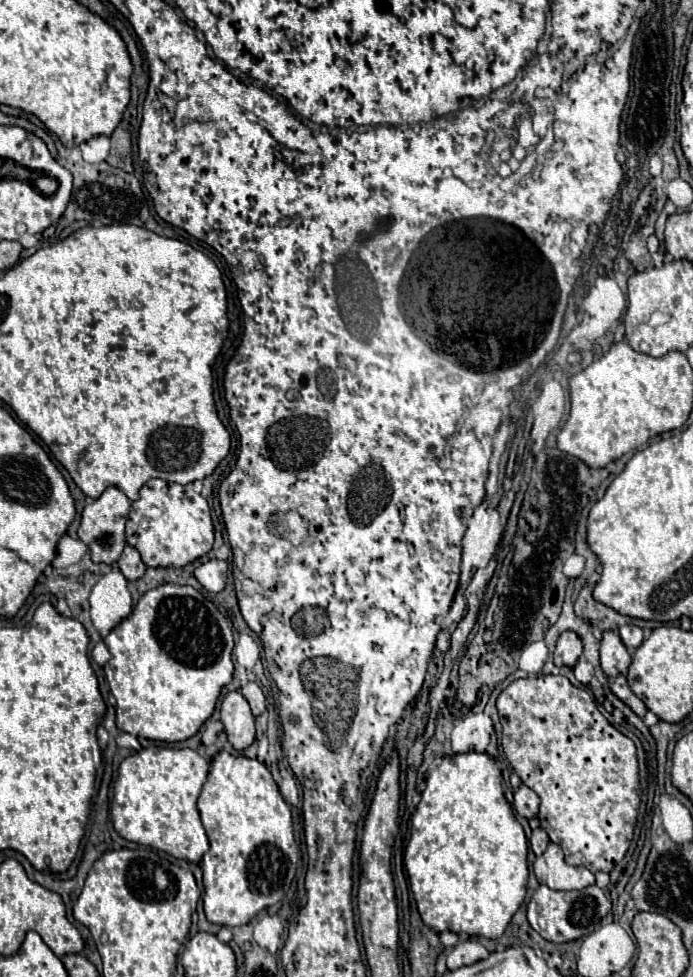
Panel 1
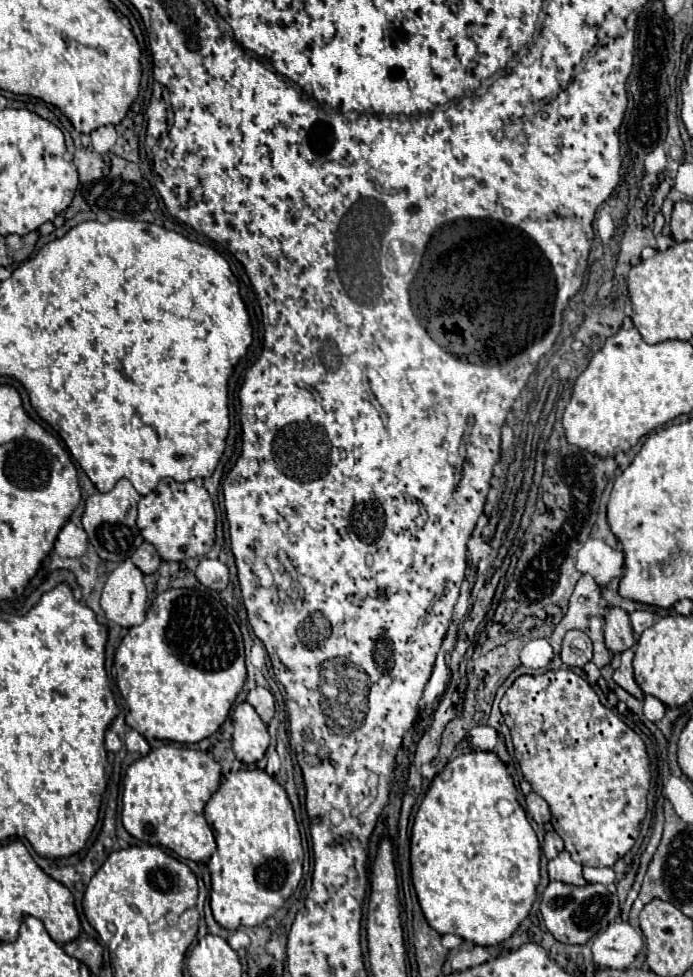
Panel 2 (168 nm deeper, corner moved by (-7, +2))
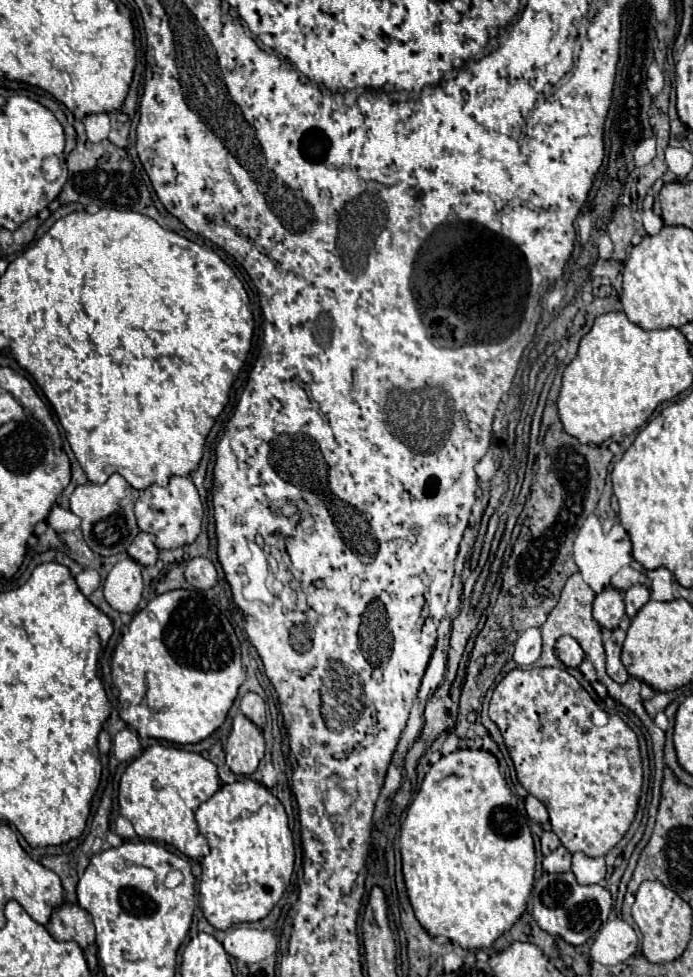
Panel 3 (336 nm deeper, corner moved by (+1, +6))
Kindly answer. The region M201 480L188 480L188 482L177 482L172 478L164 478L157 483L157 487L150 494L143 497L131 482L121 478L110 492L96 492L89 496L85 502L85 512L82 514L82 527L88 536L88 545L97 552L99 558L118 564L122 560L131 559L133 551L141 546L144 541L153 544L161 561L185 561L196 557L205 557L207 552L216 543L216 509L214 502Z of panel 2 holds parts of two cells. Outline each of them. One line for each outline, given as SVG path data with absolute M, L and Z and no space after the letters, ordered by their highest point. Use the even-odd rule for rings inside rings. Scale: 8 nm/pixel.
M121 478L110 492L97 491L87 498L85 512L82 514L82 527L87 533L88 545L92 545L99 558L115 565L122 560L131 559L133 551L143 544L144 538L136 526L140 498L141 495L125 478Z
M164 478L157 487L140 498L136 526L144 541L153 544L161 561L185 561L205 557L216 543L216 509L201 480L177 482Z

